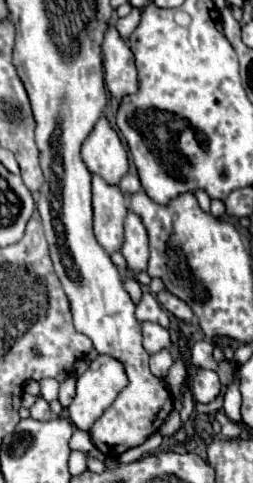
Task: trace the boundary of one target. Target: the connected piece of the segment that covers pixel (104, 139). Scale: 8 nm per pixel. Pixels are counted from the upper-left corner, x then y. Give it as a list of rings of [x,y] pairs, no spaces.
[[[106,115],[98,119],[92,133],[84,141],[82,159],[92,173],[98,173],[112,185],[118,185],[128,173],[128,151]]]

